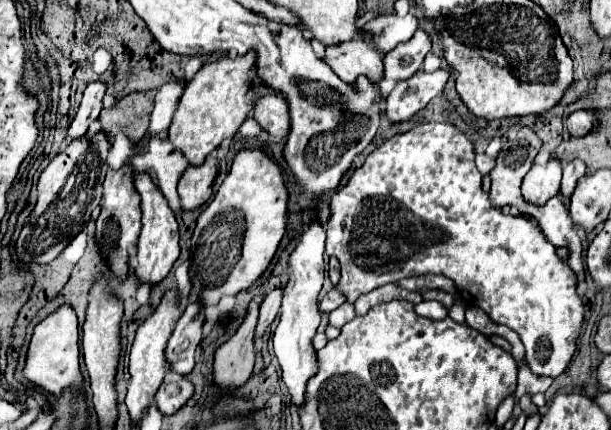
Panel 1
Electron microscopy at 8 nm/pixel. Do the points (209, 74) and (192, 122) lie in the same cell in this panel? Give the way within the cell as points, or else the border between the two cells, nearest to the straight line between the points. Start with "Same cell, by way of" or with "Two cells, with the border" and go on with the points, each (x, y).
Same cell, by way of (192, 97)

